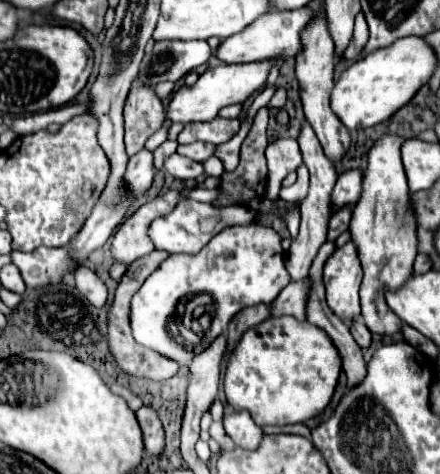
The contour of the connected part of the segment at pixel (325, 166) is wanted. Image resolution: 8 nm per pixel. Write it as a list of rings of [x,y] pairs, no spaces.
[[[304,123],[298,135],[298,145],[300,145],[300,153],[304,159],[304,165],[310,171],[310,191],[308,197],[300,203],[300,213],[302,213],[302,221],[300,221],[300,235],[292,241],[288,255],[286,255],[286,269],[292,277],[292,281],[300,281],[308,275],[310,269],[310,261],[316,257],[320,245],[326,241],[326,229],[328,229],[328,219],[330,219],[330,191],[338,179],[334,165],[330,165],[330,161],[326,161],[326,155],[322,153],[322,147],[318,143],[318,137],[314,133],[314,129]]]

